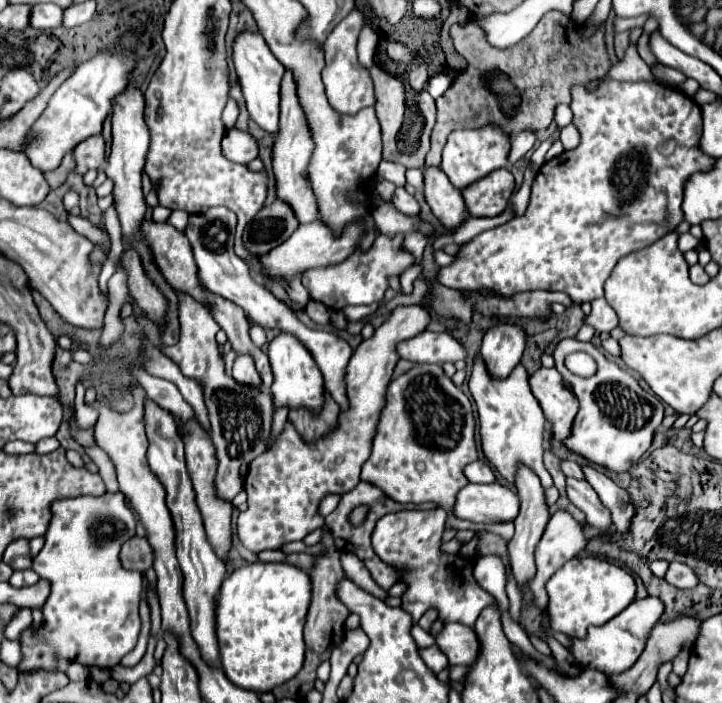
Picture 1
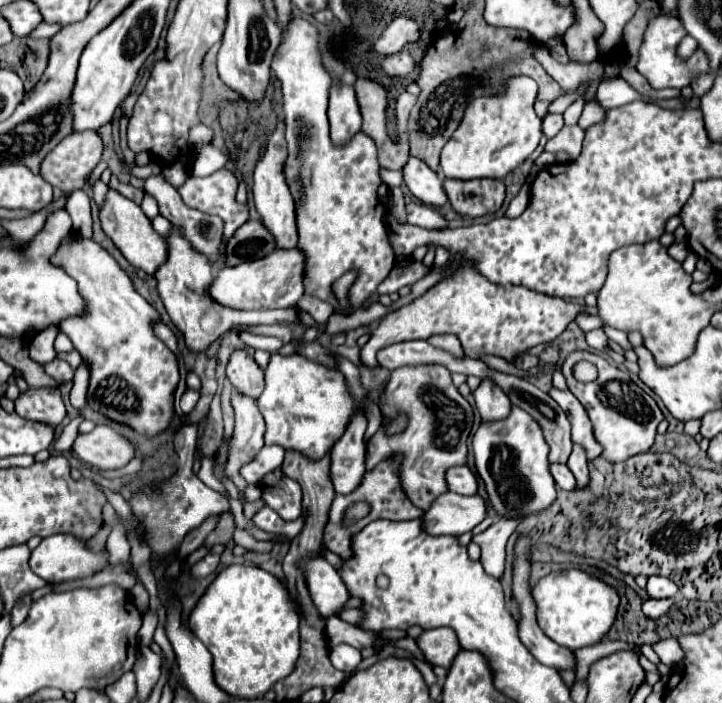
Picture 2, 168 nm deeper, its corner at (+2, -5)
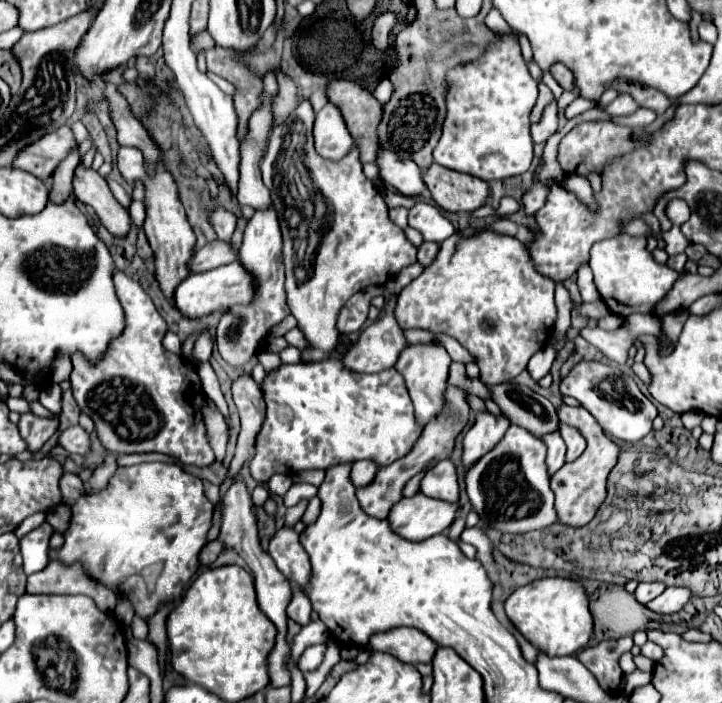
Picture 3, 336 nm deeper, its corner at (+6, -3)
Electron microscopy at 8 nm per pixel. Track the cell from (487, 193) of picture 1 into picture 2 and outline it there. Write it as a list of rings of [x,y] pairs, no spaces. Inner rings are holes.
[[[445,180],[445,192],[455,212],[463,216],[495,214],[505,200],[505,184],[501,180]]]

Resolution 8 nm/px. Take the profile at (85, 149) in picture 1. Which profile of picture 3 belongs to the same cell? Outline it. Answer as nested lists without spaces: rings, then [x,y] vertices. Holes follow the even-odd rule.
[[[63,126],[41,136],[41,140],[35,140],[29,144],[29,148],[17,152],[17,160],[13,160],[11,166],[45,180],[53,174],[55,166],[67,156],[73,146],[77,146],[75,136],[69,126]]]

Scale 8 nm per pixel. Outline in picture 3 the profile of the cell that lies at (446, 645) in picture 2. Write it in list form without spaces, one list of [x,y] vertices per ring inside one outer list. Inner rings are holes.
[[[391,628],[389,632],[377,632],[377,636],[371,636],[367,648],[373,652],[389,652],[405,664],[419,664],[431,662],[437,644],[417,628]]]

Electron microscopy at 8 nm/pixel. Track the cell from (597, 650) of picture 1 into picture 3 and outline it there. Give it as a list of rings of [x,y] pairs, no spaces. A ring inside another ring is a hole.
[[[671,586],[671,588],[665,588],[665,592],[661,596],[651,600],[647,604],[647,608],[651,608],[653,612],[659,612],[659,614],[675,614],[689,602],[689,598],[691,598],[689,588]]]

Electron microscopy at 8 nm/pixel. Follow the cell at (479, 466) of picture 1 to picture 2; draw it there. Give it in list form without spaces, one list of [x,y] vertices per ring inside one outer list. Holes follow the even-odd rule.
[[[455,466],[447,470],[447,484],[451,492],[463,494],[463,496],[471,496],[477,494],[479,484],[477,484],[477,476],[467,468],[467,466]]]

